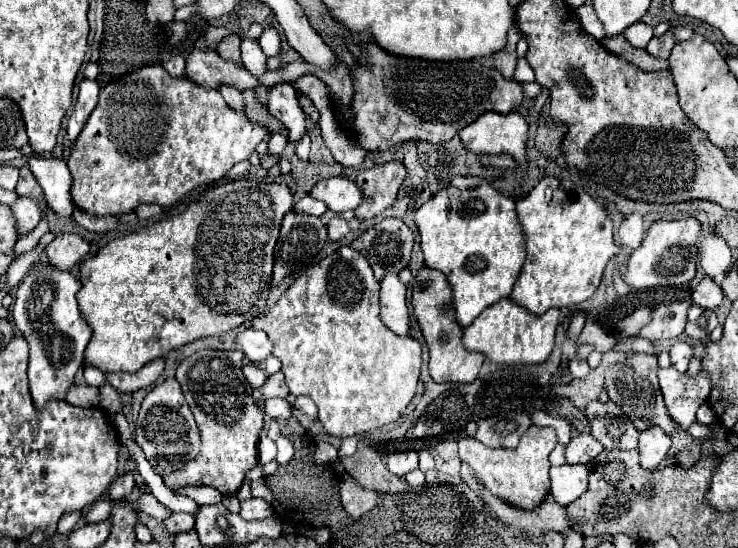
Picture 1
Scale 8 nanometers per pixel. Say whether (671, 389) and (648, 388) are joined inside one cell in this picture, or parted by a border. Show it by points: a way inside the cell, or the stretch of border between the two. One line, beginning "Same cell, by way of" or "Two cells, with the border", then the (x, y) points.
Two cells, with the border (659, 368), (659, 370), (657, 371), (657, 379), (659, 380), (662, 396), (664, 397), (665, 407), (668, 409), (668, 414), (672, 417)

